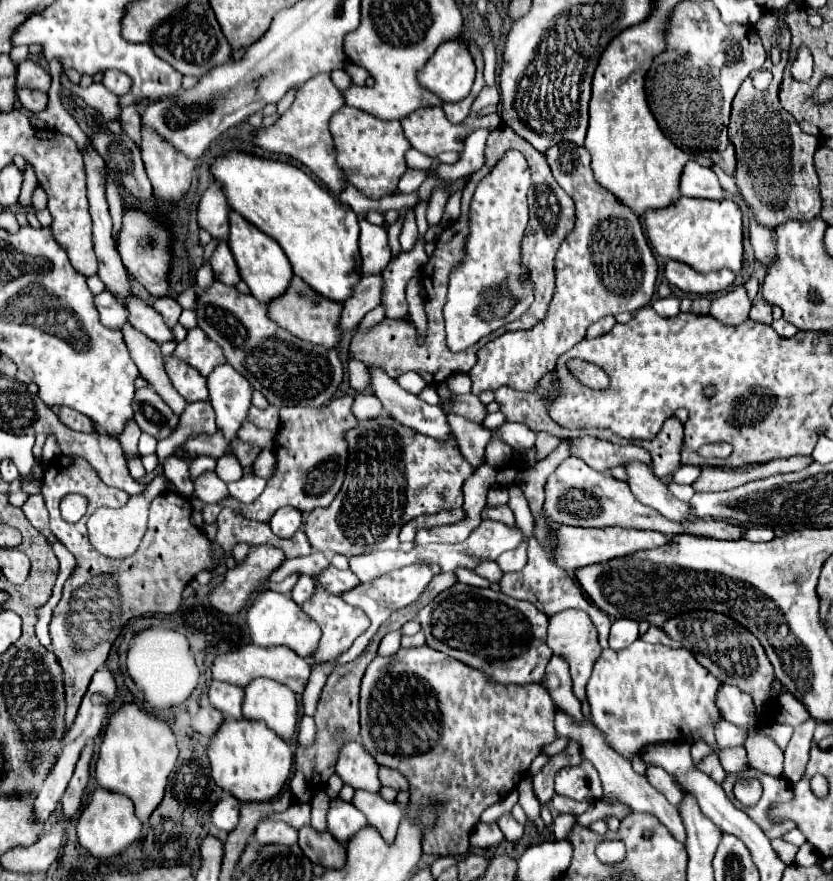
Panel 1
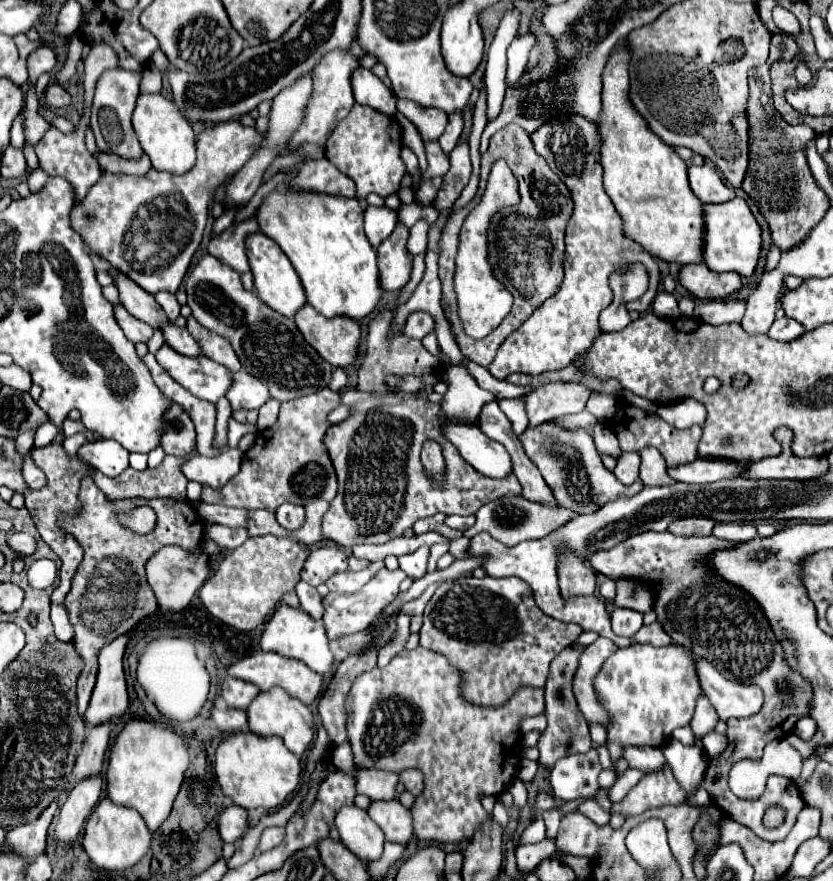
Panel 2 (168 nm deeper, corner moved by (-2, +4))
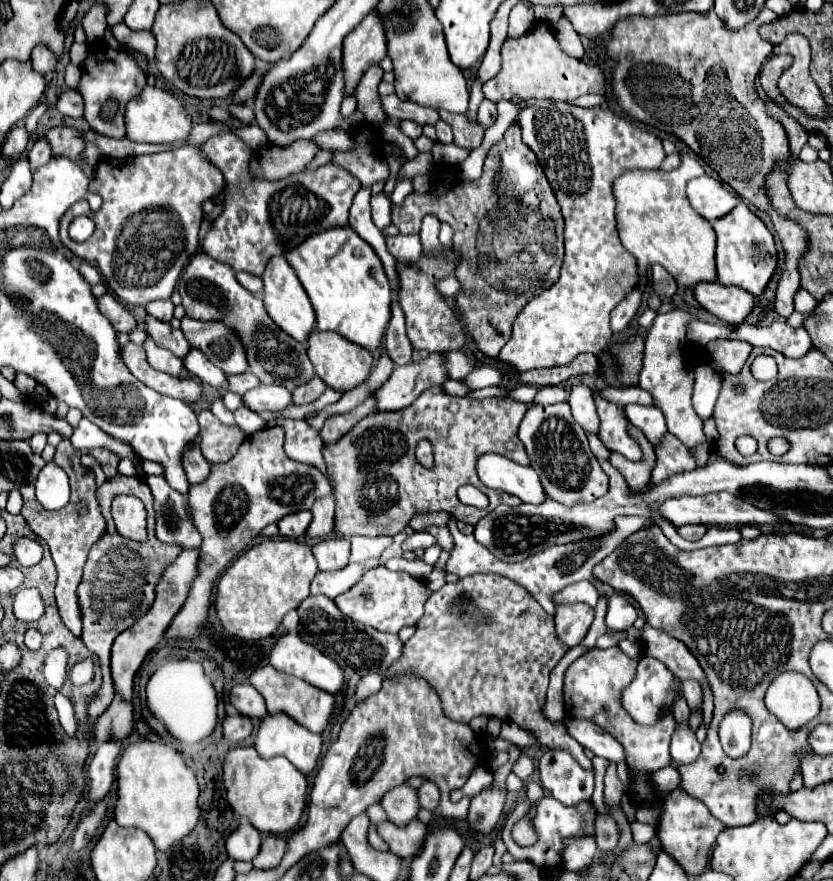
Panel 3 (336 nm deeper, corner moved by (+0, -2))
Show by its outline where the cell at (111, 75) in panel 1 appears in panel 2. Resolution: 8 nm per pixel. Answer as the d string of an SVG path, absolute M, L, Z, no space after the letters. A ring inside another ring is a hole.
M122 67L106 69L96 81L96 93L92 101L92 131L96 135L98 149L104 153L116 153L122 157L140 157L142 149L132 129L130 117L134 111L134 103L140 95L140 79L138 71L126 71Z

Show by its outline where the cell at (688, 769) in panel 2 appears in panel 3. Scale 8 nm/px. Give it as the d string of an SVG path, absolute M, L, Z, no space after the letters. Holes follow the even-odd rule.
M688 723L678 725L670 743L672 761L676 761L678 765L688 765L694 763L698 755L700 755L700 743L696 741L696 735L690 731Z

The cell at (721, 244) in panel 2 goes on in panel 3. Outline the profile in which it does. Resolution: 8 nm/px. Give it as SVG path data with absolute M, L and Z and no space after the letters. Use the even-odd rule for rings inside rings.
M746 203L734 207L726 217L712 223L718 243L716 243L716 271L722 285L738 285L752 295L760 295L768 285L776 269L776 247L772 233L766 225L748 209Z

